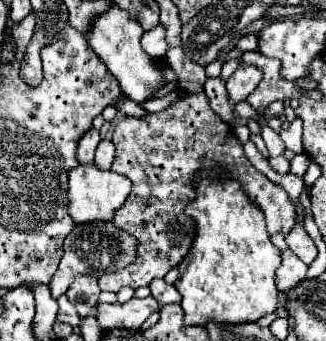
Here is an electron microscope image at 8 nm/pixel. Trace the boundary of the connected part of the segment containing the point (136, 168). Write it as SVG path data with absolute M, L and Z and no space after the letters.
M204 92L182 94L180 100L162 112L150 112L142 118L120 118L114 128L112 142L116 146L112 170L132 180L132 192L116 210L114 224L136 236L140 246L138 258L130 266L100 278L102 290L120 292L124 286L136 290L140 286L148 286L154 278L164 278L170 268L180 264L194 240L194 220L184 214L184 208L194 200L192 176L196 170L220 168L224 172L228 170L234 180L240 180L250 200L264 210L270 234L282 230L288 232L296 222L294 206L288 202L286 190L272 184L252 164L246 164L250 160L244 156L234 130L210 108Z

